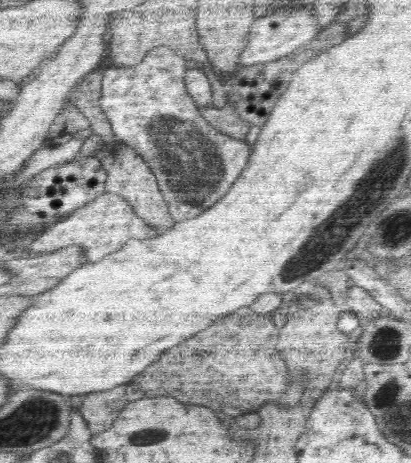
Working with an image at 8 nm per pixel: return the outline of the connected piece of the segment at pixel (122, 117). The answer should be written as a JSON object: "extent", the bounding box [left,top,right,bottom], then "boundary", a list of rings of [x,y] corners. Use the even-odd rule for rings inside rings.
{"extent":[100,48,200,146],"boundary":[[[155,48],[133,68],[113,68],[105,70],[102,76],[100,107],[106,114],[112,129],[114,141],[135,146],[137,134],[147,126],[149,120],[157,116],[169,116],[193,122],[199,118],[200,108],[186,89],[183,76],[187,72],[185,60],[169,48]]]}

